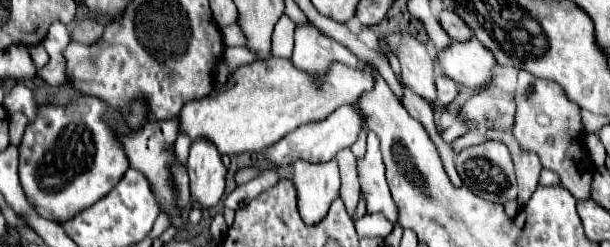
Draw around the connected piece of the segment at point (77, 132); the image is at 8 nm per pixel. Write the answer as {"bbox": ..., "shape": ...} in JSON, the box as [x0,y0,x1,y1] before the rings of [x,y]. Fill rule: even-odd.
{"bbox":[19,95,147,223],"shape":[[[77,95],[65,107],[43,107],[39,117],[27,125],[19,145],[19,181],[29,205],[41,217],[55,223],[73,219],[77,211],[85,211],[85,207],[103,199],[129,169],[117,135],[101,119],[105,113],[131,129],[141,129],[147,107],[135,101],[129,115],[121,115],[101,99]]]}

